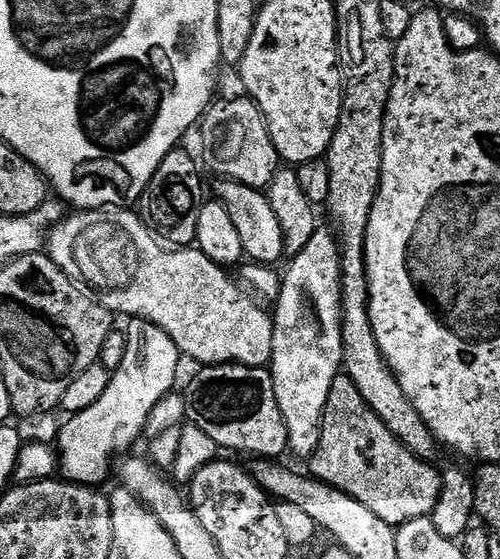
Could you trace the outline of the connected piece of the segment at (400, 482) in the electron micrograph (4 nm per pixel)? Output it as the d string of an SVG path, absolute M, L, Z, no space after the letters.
M345 374L332 382L318 449L309 457L308 464L314 479L339 488L356 498L356 502L364 502L376 518L384 518L384 522L395 526L427 519L442 493L443 473L437 472L433 463L413 456L399 442L396 434L376 418L372 406L368 406L356 388L356 382Z

